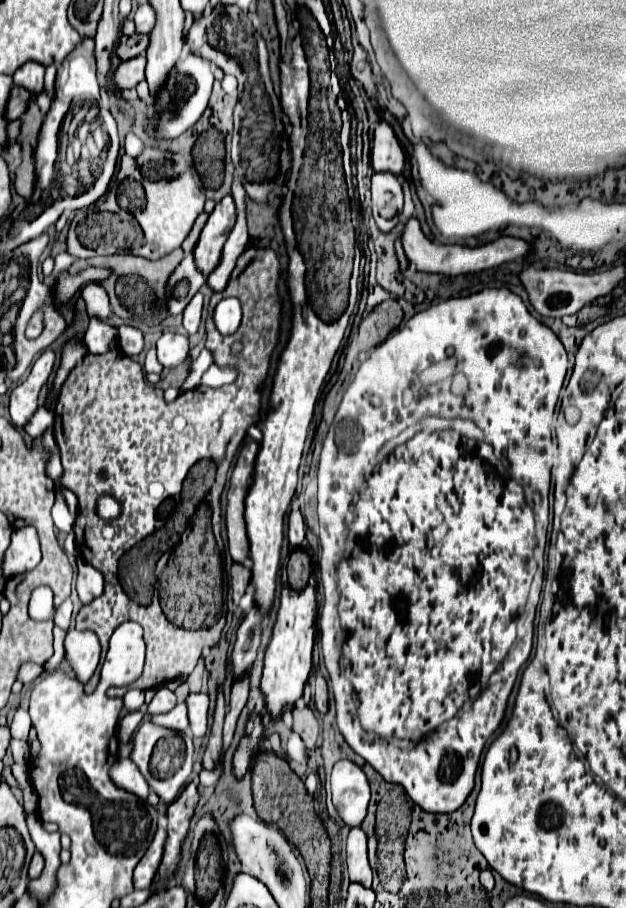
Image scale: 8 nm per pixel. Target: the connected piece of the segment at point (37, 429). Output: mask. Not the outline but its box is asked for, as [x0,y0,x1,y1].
[24,407,53,438]

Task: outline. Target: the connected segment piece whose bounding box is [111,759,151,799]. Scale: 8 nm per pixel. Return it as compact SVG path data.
M119 759L117 765L113 765L111 773L117 787L135 793L141 799L147 799L151 789L149 785L145 785L145 777L141 777L141 771L133 765L131 759Z

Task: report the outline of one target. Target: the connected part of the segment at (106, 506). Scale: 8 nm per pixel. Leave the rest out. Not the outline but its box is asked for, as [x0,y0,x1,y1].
[97,495,121,520]

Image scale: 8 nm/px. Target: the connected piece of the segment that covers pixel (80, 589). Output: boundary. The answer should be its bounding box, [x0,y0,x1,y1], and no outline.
[77,557,105,605]

